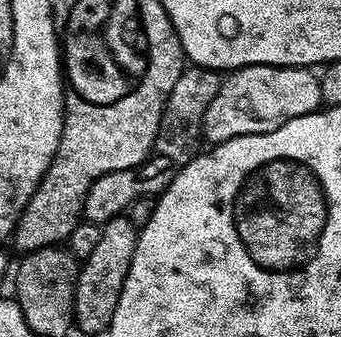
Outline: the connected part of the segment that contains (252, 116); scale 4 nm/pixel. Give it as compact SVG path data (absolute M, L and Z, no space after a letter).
M242 66L221 81L214 100L210 100L210 108L206 108L202 134L205 139L209 138L209 143L219 144L238 136L274 132L274 128L298 116L315 114L323 102L320 79L311 69L303 66Z

